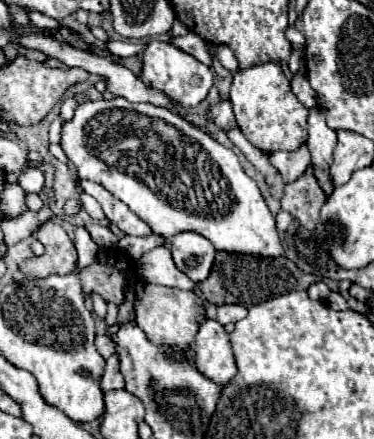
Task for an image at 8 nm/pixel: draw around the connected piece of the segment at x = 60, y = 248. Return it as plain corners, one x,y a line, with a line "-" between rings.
46,220
32,232
32,236
40,238
46,248
42,256
26,262
26,272
32,278
46,278
50,274
70,274
74,270
76,248
58,222

